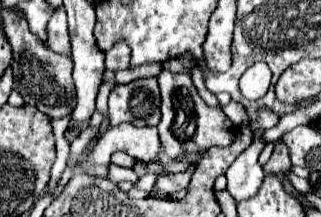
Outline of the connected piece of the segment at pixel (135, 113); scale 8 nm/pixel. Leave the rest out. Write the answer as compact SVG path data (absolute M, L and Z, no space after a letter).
M139 78L129 84L115 84L109 94L111 126L131 122L135 126L157 126L161 120L161 96L157 78Z

